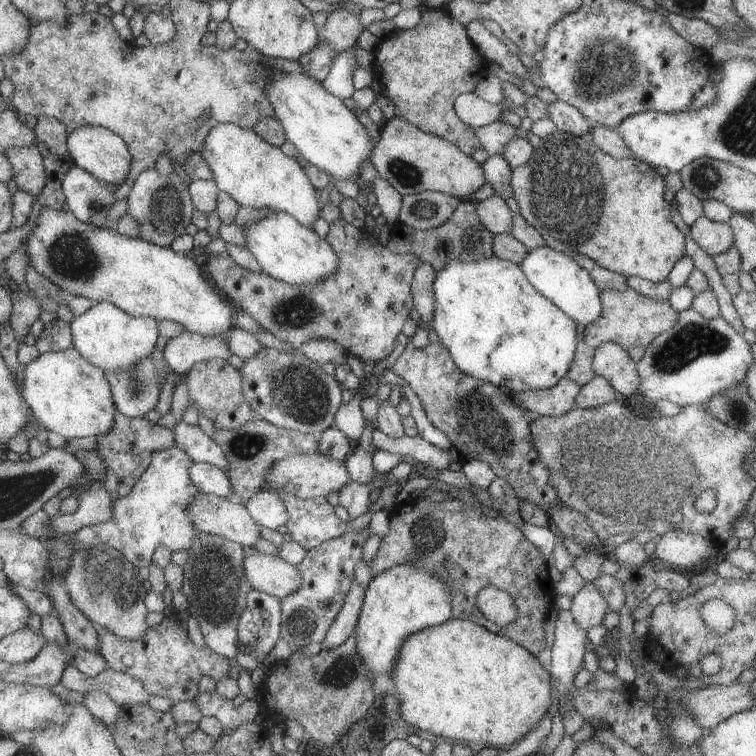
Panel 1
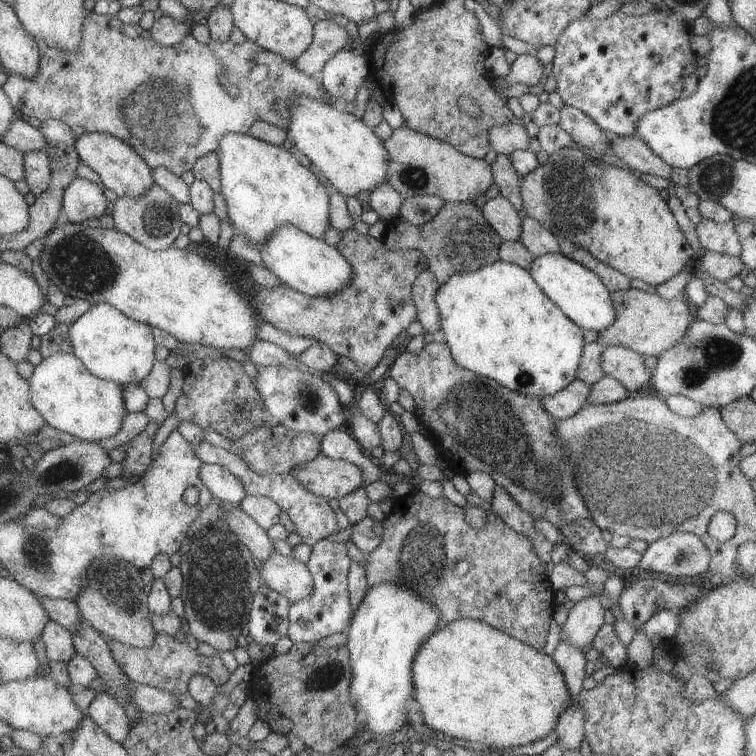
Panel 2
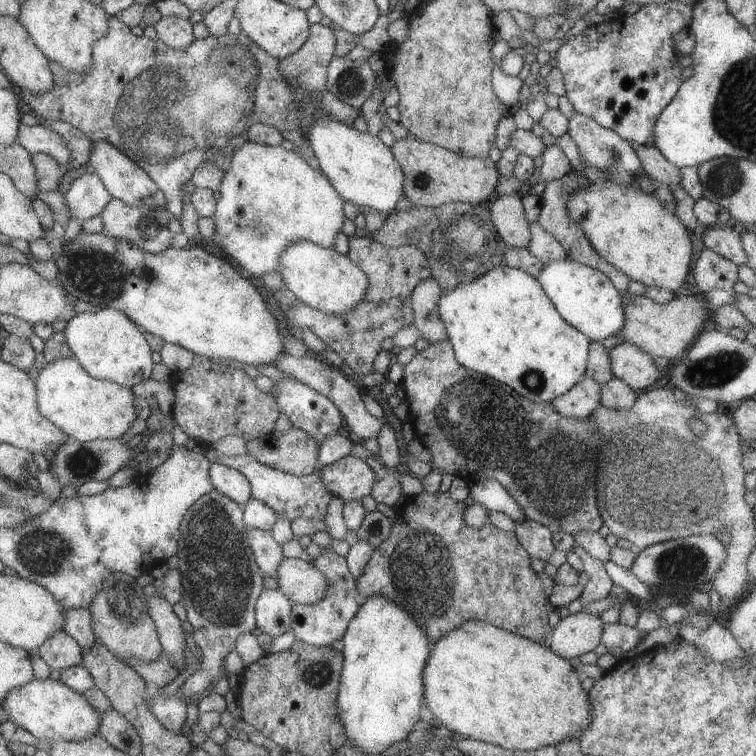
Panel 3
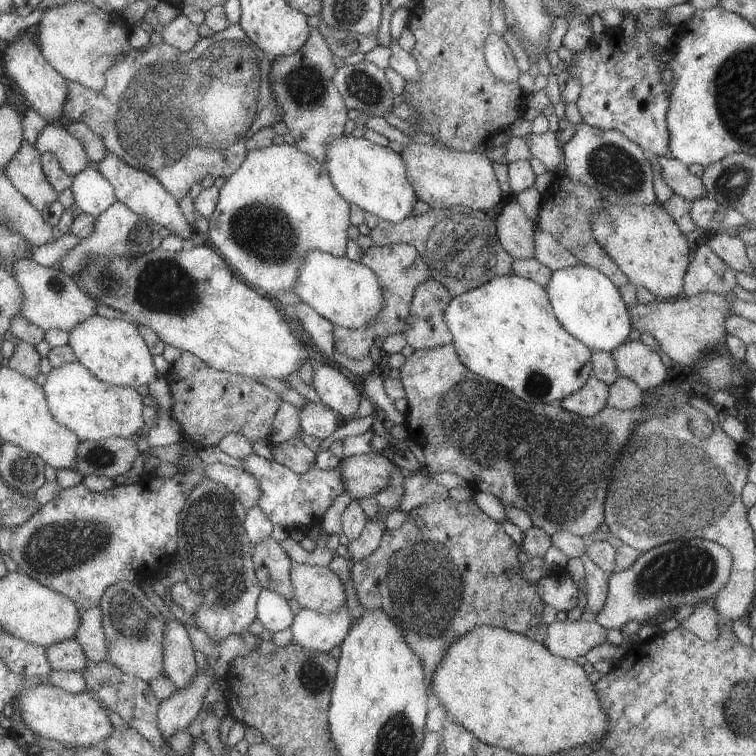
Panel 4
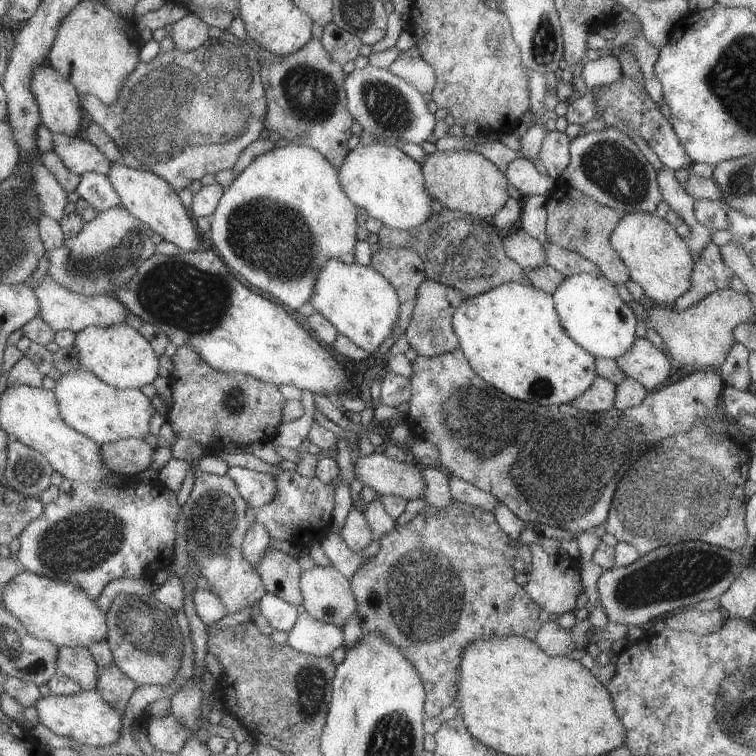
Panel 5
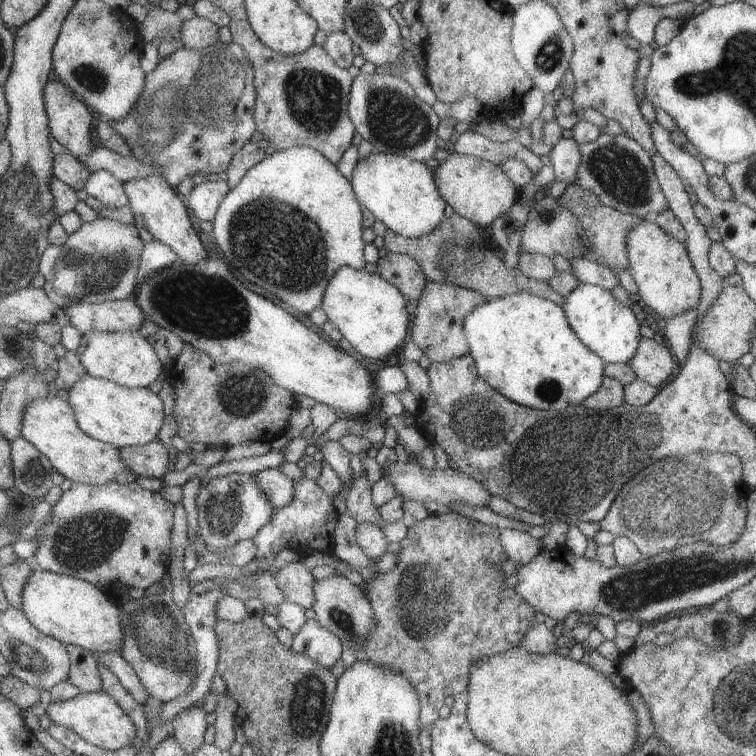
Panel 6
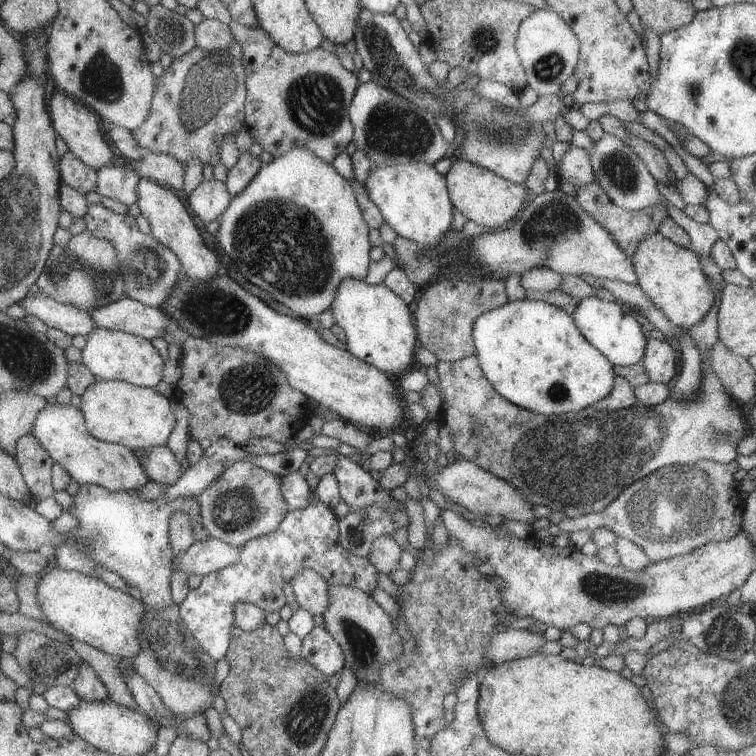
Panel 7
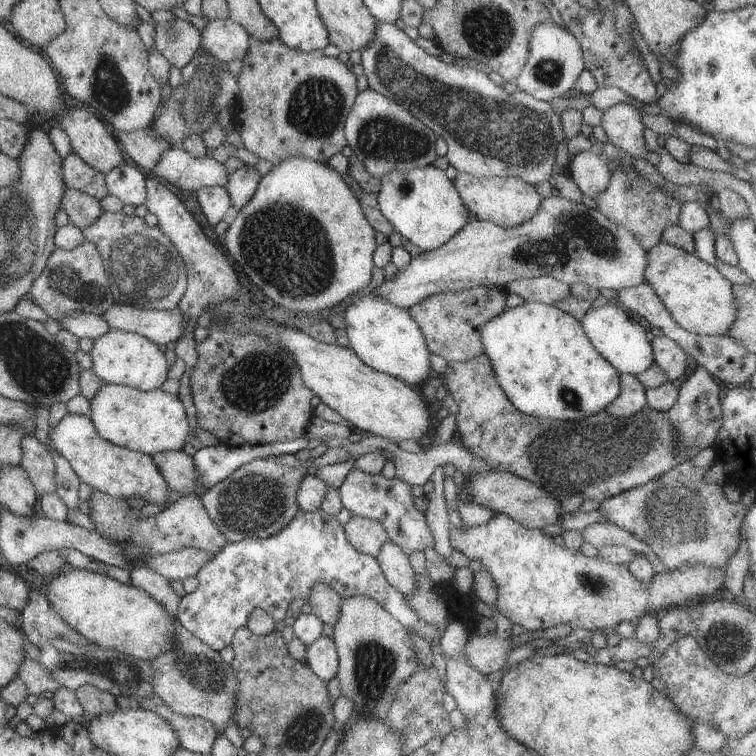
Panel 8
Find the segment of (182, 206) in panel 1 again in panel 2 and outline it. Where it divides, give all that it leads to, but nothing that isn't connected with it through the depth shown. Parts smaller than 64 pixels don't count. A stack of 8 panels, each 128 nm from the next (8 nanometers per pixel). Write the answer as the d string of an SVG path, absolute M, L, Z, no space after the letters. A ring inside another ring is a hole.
M154 183L138 198L117 197L113 202L110 216L113 220L113 229L133 238L149 251L163 251L178 238L181 222L178 216L180 204L176 202L165 190Z

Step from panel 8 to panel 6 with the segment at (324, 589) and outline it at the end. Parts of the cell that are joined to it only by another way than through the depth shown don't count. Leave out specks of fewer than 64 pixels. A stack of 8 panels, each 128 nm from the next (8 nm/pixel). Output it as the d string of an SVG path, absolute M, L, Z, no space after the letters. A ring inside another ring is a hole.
M293 560L277 571L272 570L277 590L283 594L285 601L295 603L304 610L313 604L313 584L315 579L310 570L300 560Z

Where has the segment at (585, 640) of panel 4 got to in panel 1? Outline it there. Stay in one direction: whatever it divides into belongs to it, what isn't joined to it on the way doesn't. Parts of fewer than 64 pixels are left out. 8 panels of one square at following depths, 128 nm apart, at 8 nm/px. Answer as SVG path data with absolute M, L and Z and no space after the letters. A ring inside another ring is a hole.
M584 583L583 588L571 597L570 608L573 620L581 630L589 630L601 625L605 613L609 611L604 594L595 589L593 584Z

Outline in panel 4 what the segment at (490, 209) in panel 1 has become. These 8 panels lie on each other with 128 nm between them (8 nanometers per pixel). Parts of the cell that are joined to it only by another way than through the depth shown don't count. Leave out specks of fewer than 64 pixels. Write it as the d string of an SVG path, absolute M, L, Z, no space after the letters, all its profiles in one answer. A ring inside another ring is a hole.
M514 195L502 206L495 224L497 238L512 259L533 257L535 226L529 222Z

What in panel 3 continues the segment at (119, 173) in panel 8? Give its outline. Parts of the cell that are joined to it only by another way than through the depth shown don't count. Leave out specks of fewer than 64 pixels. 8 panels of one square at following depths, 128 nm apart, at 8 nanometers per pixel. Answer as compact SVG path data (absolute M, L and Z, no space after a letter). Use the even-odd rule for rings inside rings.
M92 171L75 178L63 195L71 219L87 220L101 214L112 196Z

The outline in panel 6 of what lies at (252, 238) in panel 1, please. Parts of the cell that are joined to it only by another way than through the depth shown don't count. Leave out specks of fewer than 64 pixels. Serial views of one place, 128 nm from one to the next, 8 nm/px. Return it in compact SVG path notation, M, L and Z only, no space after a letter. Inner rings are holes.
M339 266L329 278L321 298L321 310L351 344L353 353L367 360L381 360L383 356L403 348L407 342L409 314L401 292L379 274L369 274L365 268L355 270Z

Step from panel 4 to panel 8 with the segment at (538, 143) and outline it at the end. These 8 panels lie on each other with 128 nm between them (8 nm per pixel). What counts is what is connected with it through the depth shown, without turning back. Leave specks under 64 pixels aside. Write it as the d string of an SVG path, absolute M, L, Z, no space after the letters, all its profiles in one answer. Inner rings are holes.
M596 150L582 151L569 158L569 178L582 194L595 198L607 188L611 174Z

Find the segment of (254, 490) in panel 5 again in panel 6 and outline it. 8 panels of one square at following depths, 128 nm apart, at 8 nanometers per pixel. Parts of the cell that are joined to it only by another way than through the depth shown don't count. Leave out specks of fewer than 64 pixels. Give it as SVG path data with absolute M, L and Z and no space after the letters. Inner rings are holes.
M264 469L251 474L257 482L257 488L265 494L274 509L289 504L293 496L293 481L277 469Z

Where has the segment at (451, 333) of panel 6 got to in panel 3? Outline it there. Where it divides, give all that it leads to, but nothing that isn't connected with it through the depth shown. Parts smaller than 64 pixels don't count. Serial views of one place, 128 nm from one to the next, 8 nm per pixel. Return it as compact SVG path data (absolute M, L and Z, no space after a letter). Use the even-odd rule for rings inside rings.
M429 277L415 285L410 296L413 312L413 326L423 340L430 344L447 338L443 321L437 310L437 300L443 294L442 288Z

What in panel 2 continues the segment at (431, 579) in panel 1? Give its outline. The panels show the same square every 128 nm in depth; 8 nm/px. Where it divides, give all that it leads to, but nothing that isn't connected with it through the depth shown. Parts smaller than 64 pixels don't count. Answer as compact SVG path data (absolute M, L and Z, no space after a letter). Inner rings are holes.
M384 583L367 590L357 610L352 614L345 631L347 636L348 660L350 663L350 702L358 716L358 722L375 737L385 737L395 733L408 722L405 702L414 698L412 684L412 663L420 647L442 624L440 613L430 601L420 598L412 589Z

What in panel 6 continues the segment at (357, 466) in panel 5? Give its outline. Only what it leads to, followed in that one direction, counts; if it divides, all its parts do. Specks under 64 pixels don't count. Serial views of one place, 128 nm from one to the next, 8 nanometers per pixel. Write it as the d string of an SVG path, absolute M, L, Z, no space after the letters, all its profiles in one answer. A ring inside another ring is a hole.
M409 459L407 462L393 462L385 468L380 468L381 478L387 478L387 482L391 484L393 492L399 495L403 500L412 500L417 502L438 503L449 506L453 502L463 502L469 506L485 506L491 498L492 494L487 492L487 488L483 488L479 482L475 482L471 476L459 472L457 468L449 466L445 470L439 470L435 467L433 470L423 468L415 460Z

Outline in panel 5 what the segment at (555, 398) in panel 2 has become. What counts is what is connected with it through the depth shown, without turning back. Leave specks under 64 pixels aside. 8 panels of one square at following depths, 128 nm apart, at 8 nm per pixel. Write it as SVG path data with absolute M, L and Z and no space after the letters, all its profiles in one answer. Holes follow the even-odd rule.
M596 375L591 386L583 394L571 400L569 404L580 411L601 414L613 408L613 396L615 396L615 385Z

